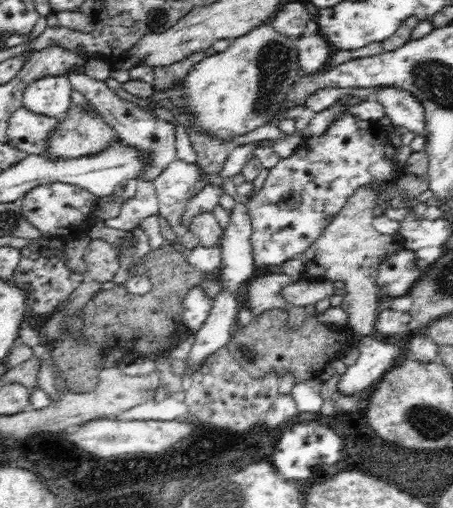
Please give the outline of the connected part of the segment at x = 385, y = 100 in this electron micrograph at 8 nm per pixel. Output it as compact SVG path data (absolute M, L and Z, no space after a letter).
M377 88L372 97L384 106L386 115L395 127L407 128L417 136L426 137L426 114L420 102L404 90L398 88Z

